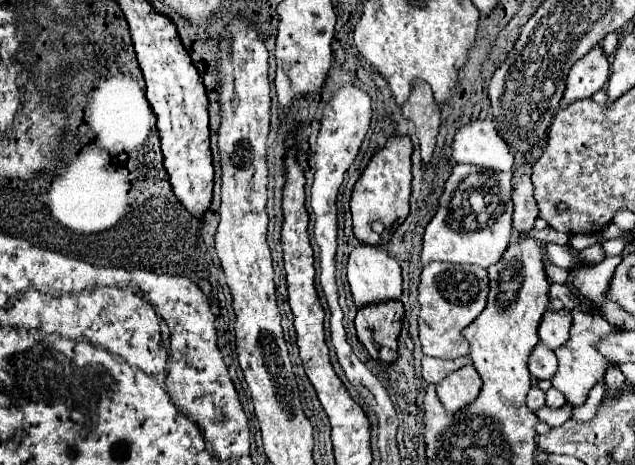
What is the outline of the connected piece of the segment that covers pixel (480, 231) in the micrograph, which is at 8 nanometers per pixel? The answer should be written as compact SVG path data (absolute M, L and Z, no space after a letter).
M456 165L444 183L436 215L426 225L422 263L448 261L490 267L498 263L512 235L512 171Z

